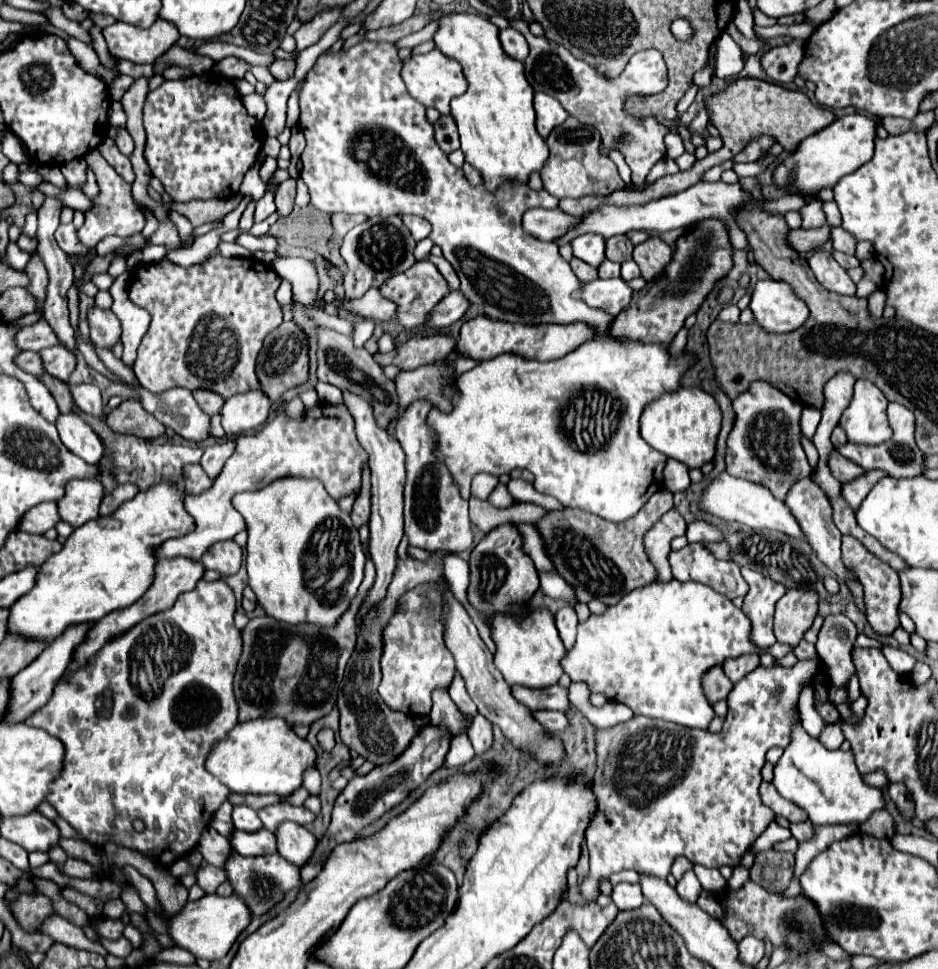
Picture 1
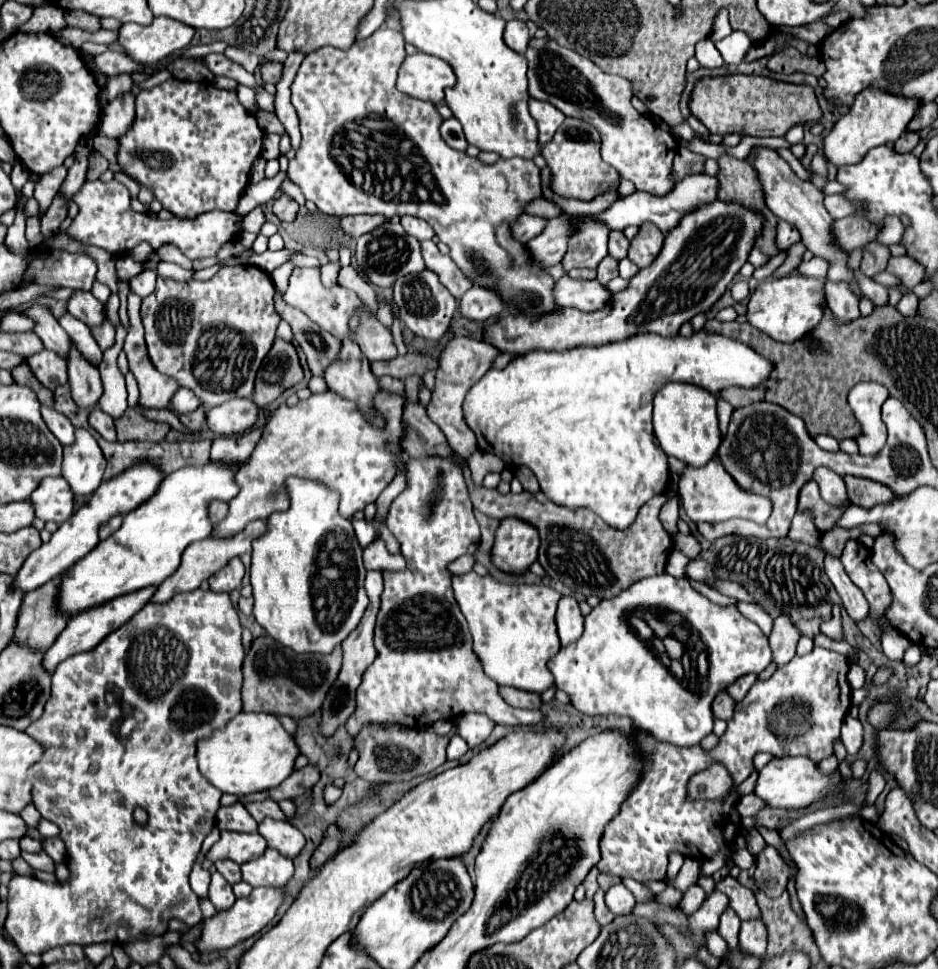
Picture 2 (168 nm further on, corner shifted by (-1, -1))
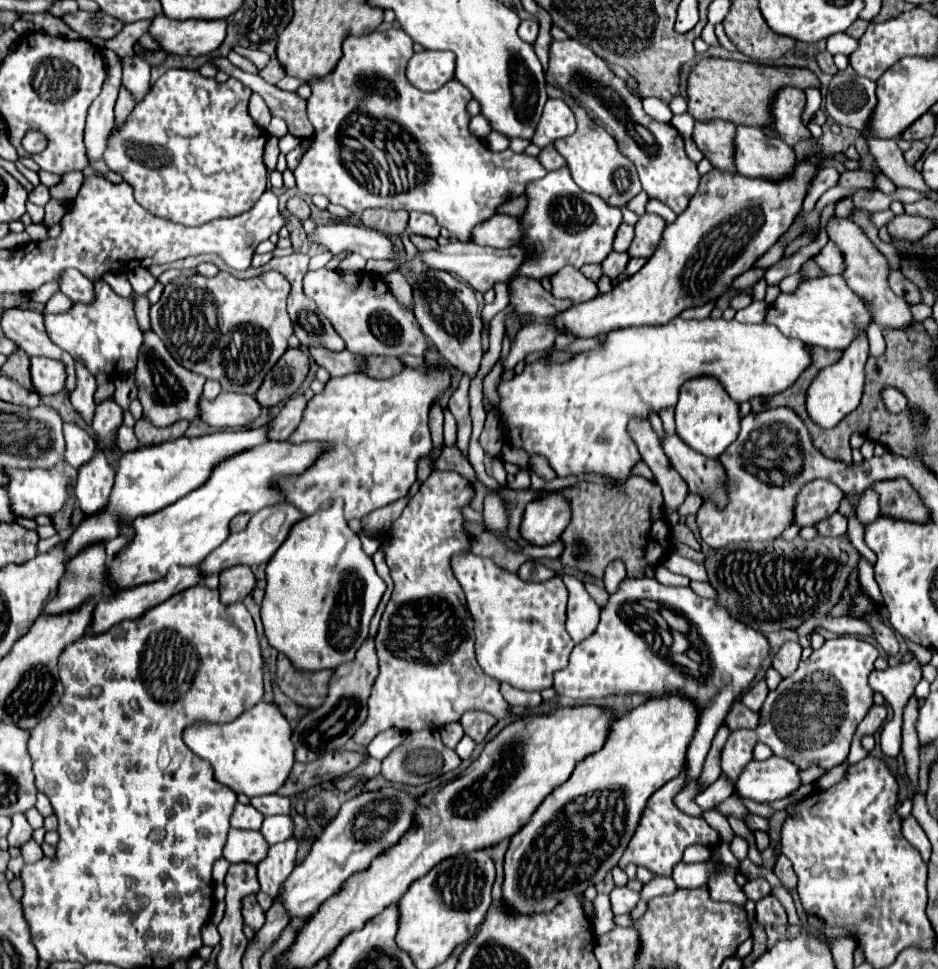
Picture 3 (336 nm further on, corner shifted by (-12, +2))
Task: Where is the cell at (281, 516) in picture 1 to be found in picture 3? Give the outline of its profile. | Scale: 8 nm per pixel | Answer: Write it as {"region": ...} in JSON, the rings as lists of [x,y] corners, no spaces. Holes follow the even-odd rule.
{"region":[[[336,498],[328,508],[296,522],[288,538],[266,564],[268,586],[262,602],[264,632],[268,642],[284,652],[296,668],[324,670],[338,668],[342,662],[352,660],[360,644],[368,638],[370,620],[386,590],[384,580],[374,570],[372,558],[362,550],[360,538],[348,528],[342,508],[344,504]]]}

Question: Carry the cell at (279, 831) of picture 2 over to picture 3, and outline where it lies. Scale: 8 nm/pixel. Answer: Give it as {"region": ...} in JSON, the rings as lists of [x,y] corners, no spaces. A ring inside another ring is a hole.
{"region":[[[268,816],[262,824],[262,830],[260,830],[266,838],[268,844],[278,844],[278,842],[286,842],[290,838],[296,836],[296,826],[294,826],[294,820],[292,816]]]}

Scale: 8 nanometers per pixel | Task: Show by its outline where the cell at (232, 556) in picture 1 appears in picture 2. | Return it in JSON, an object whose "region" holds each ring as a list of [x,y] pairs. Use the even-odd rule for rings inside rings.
{"region":[[[231,559],[221,571],[217,571],[211,579],[209,585],[215,593],[231,593],[241,585],[241,579],[245,575],[245,567],[241,559]]]}

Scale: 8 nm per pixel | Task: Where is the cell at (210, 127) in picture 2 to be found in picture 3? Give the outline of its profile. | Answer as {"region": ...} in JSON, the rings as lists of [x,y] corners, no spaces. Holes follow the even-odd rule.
{"region":[[[168,70],[150,88],[148,96],[130,112],[122,130],[108,140],[104,162],[134,188],[134,198],[146,210],[160,218],[198,226],[214,218],[228,218],[246,212],[266,190],[268,170],[262,162],[266,130],[256,126],[248,114],[252,92],[236,78],[218,84],[214,78],[202,78],[196,70]]]}

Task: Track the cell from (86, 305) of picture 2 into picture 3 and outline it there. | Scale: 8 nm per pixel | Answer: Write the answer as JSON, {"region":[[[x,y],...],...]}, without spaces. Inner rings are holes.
{"region":[[[68,268],[60,280],[60,290],[72,300],[72,302],[82,302],[82,304],[92,304],[94,302],[94,284],[80,272]]]}

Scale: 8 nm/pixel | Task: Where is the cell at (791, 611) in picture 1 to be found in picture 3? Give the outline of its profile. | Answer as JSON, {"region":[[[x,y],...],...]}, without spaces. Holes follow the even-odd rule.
{"region":[[[784,642],[778,654],[772,658],[772,666],[780,672],[782,678],[786,678],[798,668],[800,654],[802,654],[802,646],[798,642]]]}

